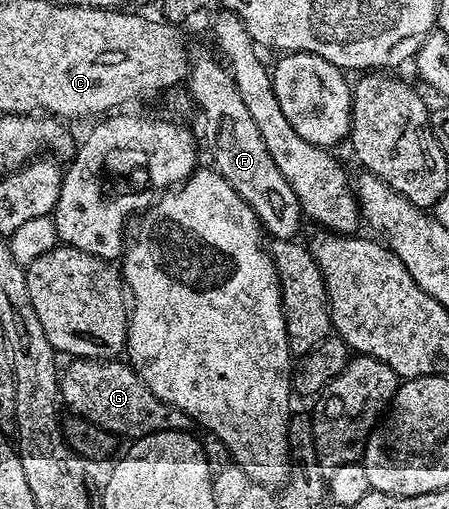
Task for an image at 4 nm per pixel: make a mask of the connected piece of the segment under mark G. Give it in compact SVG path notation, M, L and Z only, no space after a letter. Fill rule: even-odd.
M74 359L69 364L70 366L67 369L65 366L60 373L60 401L65 408L66 405L70 408L71 414L82 417L86 421L100 426L101 429L107 429L119 438L137 439L164 431L187 432L188 426L191 424L190 416L184 411L180 411L180 407L172 407L172 403L164 403L159 397L152 395L152 391L142 382L140 375L135 373L134 368L125 360Z

